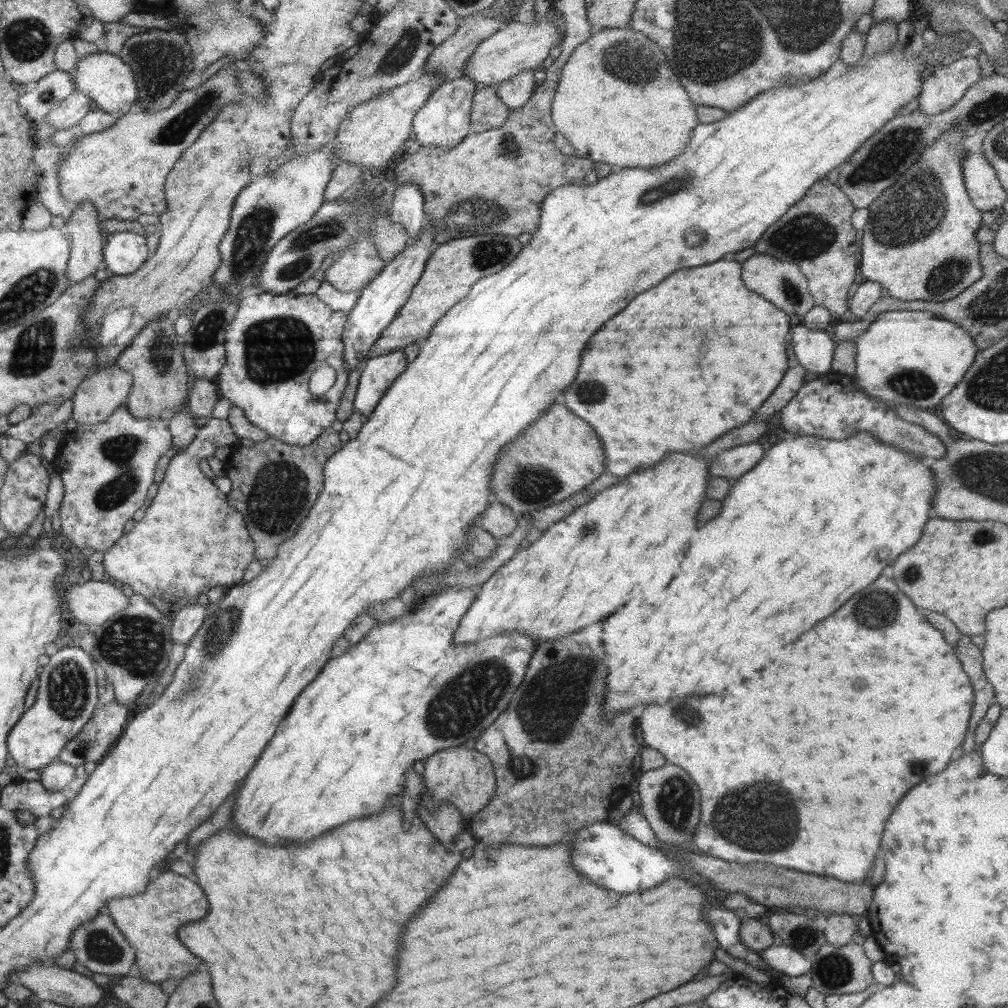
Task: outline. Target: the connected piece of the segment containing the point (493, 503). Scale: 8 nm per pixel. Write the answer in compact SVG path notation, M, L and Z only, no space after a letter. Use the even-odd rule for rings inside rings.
M494 494L489 496L489 505L486 510L476 518L476 524L480 525L496 539L508 536L515 531L517 514L505 504L502 504Z

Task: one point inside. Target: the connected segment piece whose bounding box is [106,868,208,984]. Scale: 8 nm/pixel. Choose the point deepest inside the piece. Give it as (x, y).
(150, 921)

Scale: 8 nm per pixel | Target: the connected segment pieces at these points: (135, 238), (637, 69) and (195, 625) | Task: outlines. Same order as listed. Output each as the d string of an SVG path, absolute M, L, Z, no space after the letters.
M116 232L105 235L103 255L106 267L115 276L134 275L148 260L146 235L135 232Z
M628 26L592 32L577 46L562 68L554 96L552 120L558 132L576 148L575 156L612 165L610 174L620 173L623 168L646 169L670 162L684 152L692 131L700 123L697 105L688 98L686 90L668 68L660 47L645 34Z
M210 602L208 605L187 604L183 606L174 616L171 622L171 639L173 643L187 644L198 632L198 629L208 620L211 614Z

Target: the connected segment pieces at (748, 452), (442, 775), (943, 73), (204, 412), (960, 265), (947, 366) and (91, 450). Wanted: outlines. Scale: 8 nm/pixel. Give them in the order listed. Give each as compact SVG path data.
M757 441L722 451L709 464L709 476L737 480L758 464L765 451Z
M464 745L438 751L425 760L422 781L425 794L422 801L426 811L438 811L443 802L449 802L461 813L464 820L470 820L480 813L495 793L495 776L491 761L482 752L470 750Z
M962 57L954 62L947 63L945 66L937 62L938 58L934 59L936 61L934 70L925 78L919 94L920 103L917 109L925 115L938 114L954 106L964 96L964 93L982 77L980 74L981 66L976 57Z
M196 378L192 392L187 397L186 409L201 422L211 418L212 409L219 400L218 389L215 380Z
M957 128L945 130L937 140L923 149L919 159L902 176L880 193L868 206L868 226L859 234L859 278L878 282L885 294L898 300L926 300L944 302L958 297L966 287L982 278L980 244L976 232L984 224L982 211L978 210L968 196L962 174L961 159L951 159L949 144L961 144L963 134Z
M924 310L885 311L854 342L860 391L882 402L934 408L972 366L977 346L958 323L938 320Z
M125 405L118 407L114 410L114 413L108 417L104 422L99 422L94 425L70 425L70 429L67 431L66 435L62 438L62 447L60 449L59 455L54 460L54 465L56 465L55 472L60 475L64 485L64 496L61 502L61 507L59 508L60 522L62 527L62 533L72 544L76 545L79 549L88 549L95 551L106 552L110 549L115 542L124 533L124 524L128 520L132 519L134 512L138 510L144 504L146 500L146 494L148 494L148 488L152 486L154 472L156 472L156 463L160 460L160 457L167 451L171 449L172 435L169 431L169 426L166 421L160 417L153 418L134 418L130 415L128 408Z

